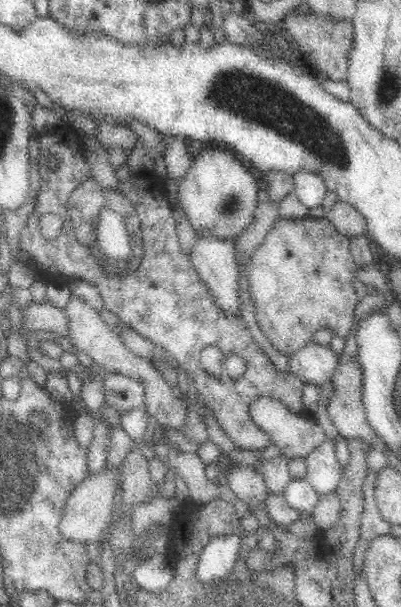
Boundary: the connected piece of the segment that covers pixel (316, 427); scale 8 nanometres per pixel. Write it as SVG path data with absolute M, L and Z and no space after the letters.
M261 398L260 401L253 403L250 417L267 434L270 443L273 443L279 449L279 453L289 461L304 459L307 454L315 451L326 440L322 425L315 420L301 417L298 413L287 410L275 399Z

